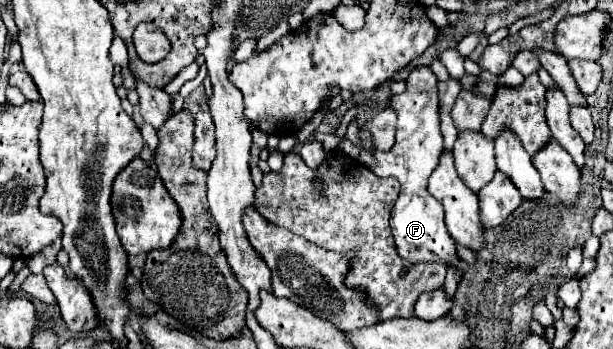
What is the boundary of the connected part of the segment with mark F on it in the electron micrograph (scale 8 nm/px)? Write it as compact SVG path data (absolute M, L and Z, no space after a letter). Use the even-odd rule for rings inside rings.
M428 67L414 69L406 79L406 91L400 95L392 95L386 101L386 107L396 111L396 143L390 151L374 153L374 163L370 169L378 177L396 177L400 181L400 197L392 209L390 229L394 235L394 245L398 255L410 263L444 263L444 265L460 265L456 255L456 243L450 237L444 225L444 209L438 199L434 199L428 189L428 177L436 169L438 159L444 151L442 147L442 133L440 133L440 119L438 119L438 79Z

